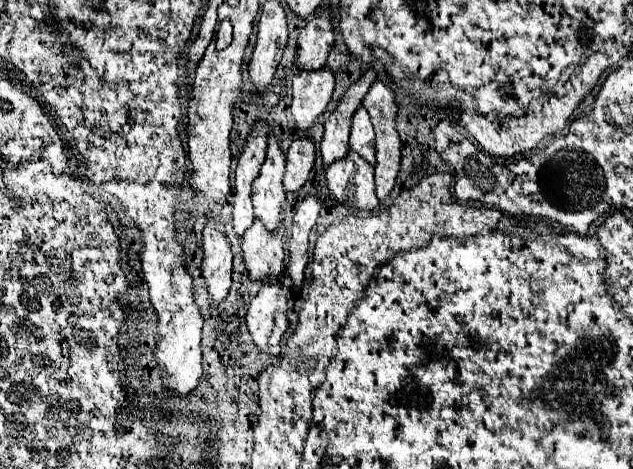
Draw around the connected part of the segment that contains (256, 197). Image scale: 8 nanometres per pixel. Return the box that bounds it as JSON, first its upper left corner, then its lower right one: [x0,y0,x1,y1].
[252,136,286,232]

